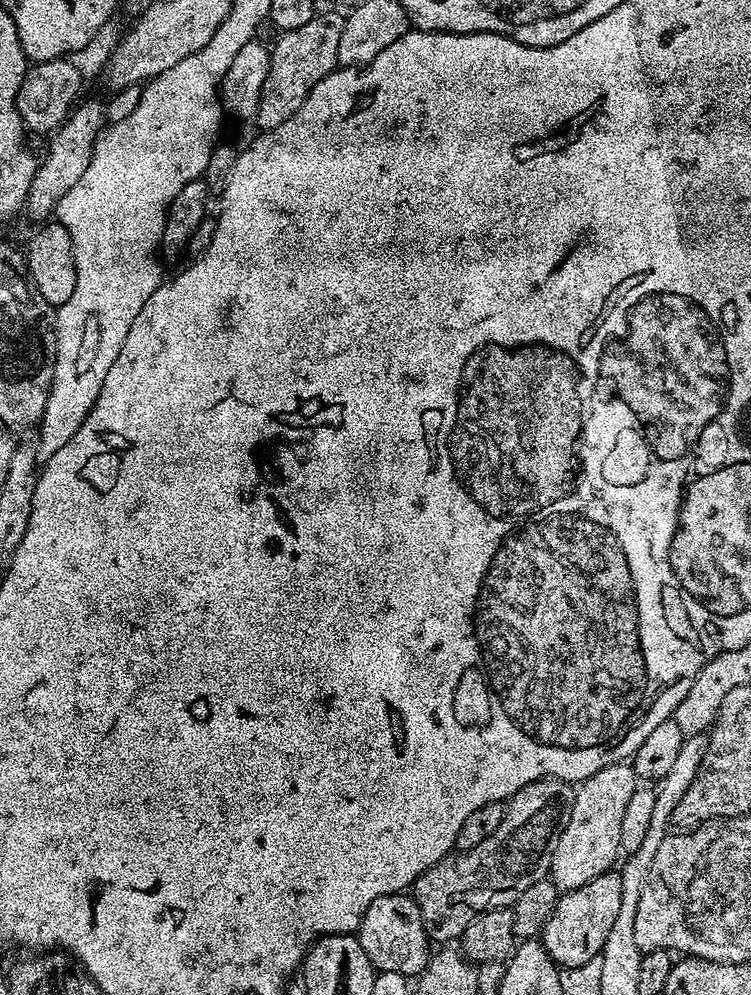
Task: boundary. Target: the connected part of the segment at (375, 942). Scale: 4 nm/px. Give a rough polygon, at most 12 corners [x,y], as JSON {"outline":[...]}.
{"outline":[[411,895],[374,898],[358,939],[377,973],[415,978],[430,941]]}

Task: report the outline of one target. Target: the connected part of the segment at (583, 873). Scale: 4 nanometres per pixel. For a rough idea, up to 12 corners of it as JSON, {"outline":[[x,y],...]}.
{"outline":[[631,763],[579,781],[552,851],[561,893],[613,871]]}

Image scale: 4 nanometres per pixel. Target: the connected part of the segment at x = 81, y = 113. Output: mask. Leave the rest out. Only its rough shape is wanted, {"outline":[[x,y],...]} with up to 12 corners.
{"outline":[[85,99],[51,133],[26,212],[44,222],[82,178],[106,108]]}

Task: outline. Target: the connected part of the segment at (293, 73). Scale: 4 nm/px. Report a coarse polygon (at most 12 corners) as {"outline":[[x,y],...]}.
{"outline":[[344,16],[281,31],[254,117],[282,126],[338,67]]}

